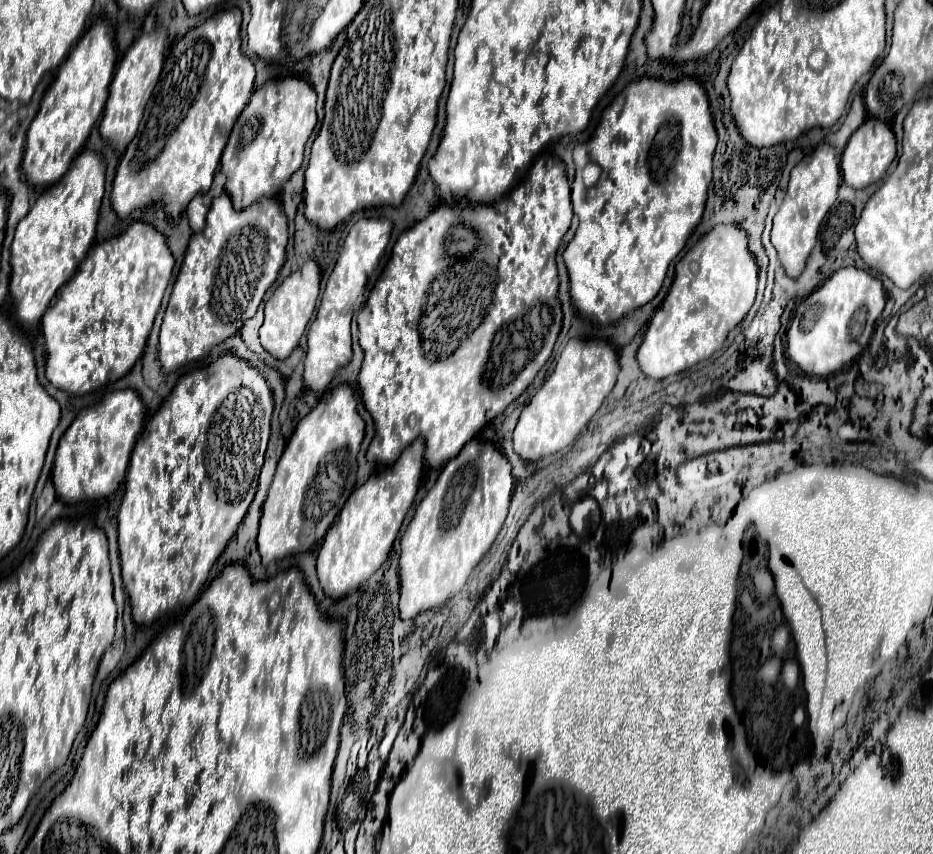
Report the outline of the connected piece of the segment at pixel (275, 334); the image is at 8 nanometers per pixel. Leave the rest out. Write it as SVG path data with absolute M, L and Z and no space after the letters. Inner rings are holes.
M308 260L300 270L292 272L266 300L264 308L264 324L260 328L260 342L266 352L274 358L288 358L290 352L298 346L316 306L316 298L320 292L320 268L316 260Z

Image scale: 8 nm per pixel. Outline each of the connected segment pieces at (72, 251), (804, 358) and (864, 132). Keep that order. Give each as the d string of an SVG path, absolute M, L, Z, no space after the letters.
M80 152L76 160L70 164L68 172L56 184L50 184L36 198L30 212L20 220L16 234L14 234L14 242L12 242L10 296L16 306L16 320L22 326L36 326L40 322L56 290L78 270L88 248L92 246L94 236L96 236L98 210L100 210L102 196L104 196L104 172L106 172L106 162L102 156L92 156L92 154L84 156L84 152Z
M854 266L836 270L796 308L786 334L790 360L810 376L828 376L838 372L866 348L884 304L886 296L878 278Z
M868 118L848 140L844 154L842 154L842 178L844 184L852 186L852 188L866 188L874 182L878 182L888 166L892 164L892 160L896 158L896 138L894 132L888 128L886 122L876 120L876 118Z

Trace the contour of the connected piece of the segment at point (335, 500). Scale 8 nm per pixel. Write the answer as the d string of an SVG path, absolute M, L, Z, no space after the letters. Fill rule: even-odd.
M346 384L328 390L310 414L298 422L278 462L262 508L258 532L258 552L262 556L262 564L282 560L294 552L306 552L326 534L354 490L358 468L356 456L362 440L364 420L356 410L354 392Z

